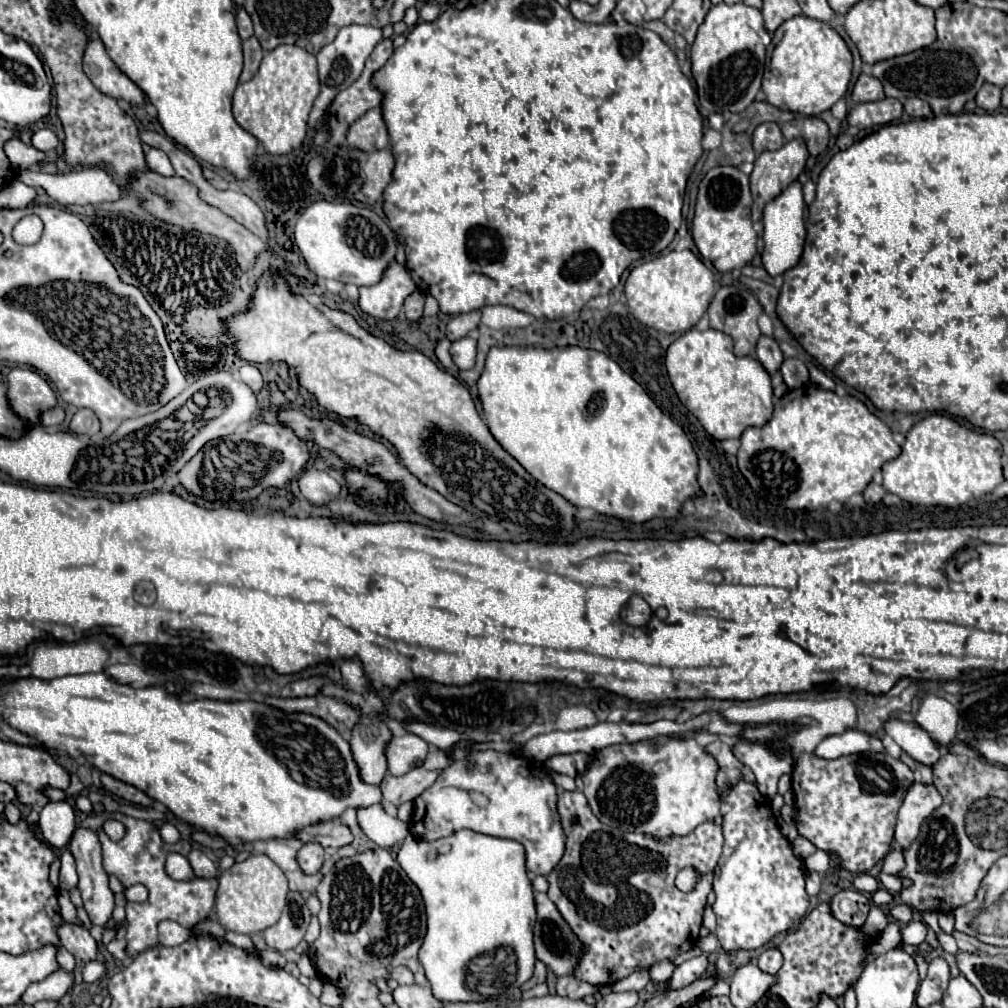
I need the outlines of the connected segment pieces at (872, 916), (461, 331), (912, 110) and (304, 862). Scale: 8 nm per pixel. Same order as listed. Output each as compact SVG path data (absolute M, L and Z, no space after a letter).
M871 905L869 917L867 917L867 921L865 921L865 925L863 925L861 929L863 929L869 937L875 937L875 935L879 935L887 925L889 925L889 917L887 917L887 913L885 913L881 907Z
M463 313L463 315L455 315L445 329L445 337L449 341L457 341L461 337L465 337L469 331L473 331L479 325L479 313Z
M915 97L907 99L905 105L903 105L903 109L905 109L905 113L909 117L933 117L929 103L923 103L921 99L915 99Z
M305 843L297 853L297 863L305 875L315 875L323 865L323 847L319 843Z

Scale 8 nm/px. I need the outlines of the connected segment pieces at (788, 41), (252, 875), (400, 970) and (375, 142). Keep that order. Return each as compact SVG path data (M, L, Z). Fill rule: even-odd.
M797 15L785 21L773 39L775 49L771 65L763 79L763 93L771 105L803 115L819 115L831 109L847 93L853 57L843 37L827 23Z
M251 855L243 863L235 863L219 877L219 889L215 897L215 913L219 923L235 933L257 933L275 925L287 903L287 877L267 855Z
M397 967L397 969L393 969L391 977L393 977L395 981L399 981L399 985L411 985L411 983L413 983L413 973L411 973L407 967Z
M375 107L367 111L363 117L359 117L349 127L347 141L351 147L357 147L361 151L385 149L389 145L389 135L387 135L387 125L383 121L381 107Z

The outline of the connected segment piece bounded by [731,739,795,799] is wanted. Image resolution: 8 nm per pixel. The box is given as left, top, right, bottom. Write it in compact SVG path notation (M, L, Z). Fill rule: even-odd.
M737 739L733 743L735 757L751 767L751 771L757 777L757 787L761 795L773 799L777 795L777 781L781 775L793 771L793 755L787 755L787 759L779 759L779 755L771 755L767 747L759 747L759 743L743 743L743 739Z

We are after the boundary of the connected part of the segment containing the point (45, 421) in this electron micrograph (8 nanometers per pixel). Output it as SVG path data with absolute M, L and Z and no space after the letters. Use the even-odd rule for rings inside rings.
M53 407L49 411L43 411L39 417L39 425L51 427L51 425L61 425L65 419L65 411L61 407Z

